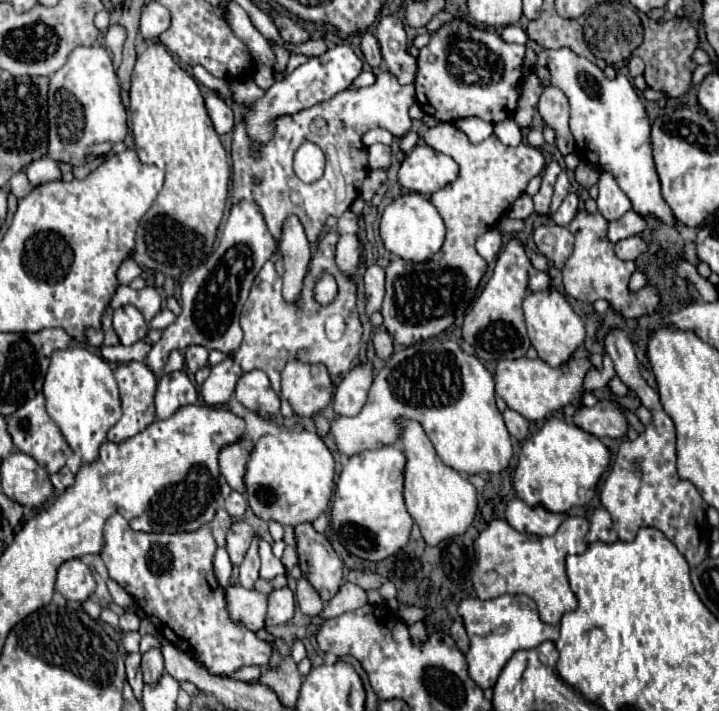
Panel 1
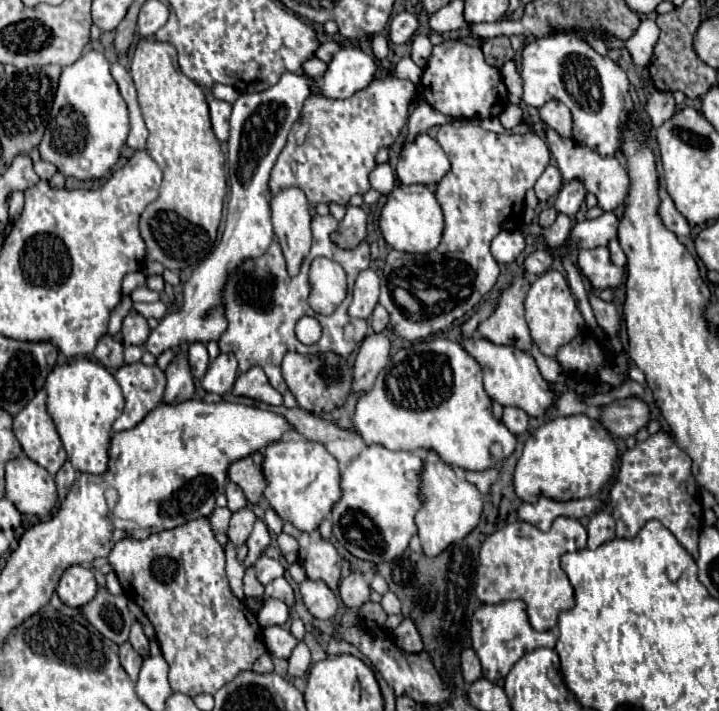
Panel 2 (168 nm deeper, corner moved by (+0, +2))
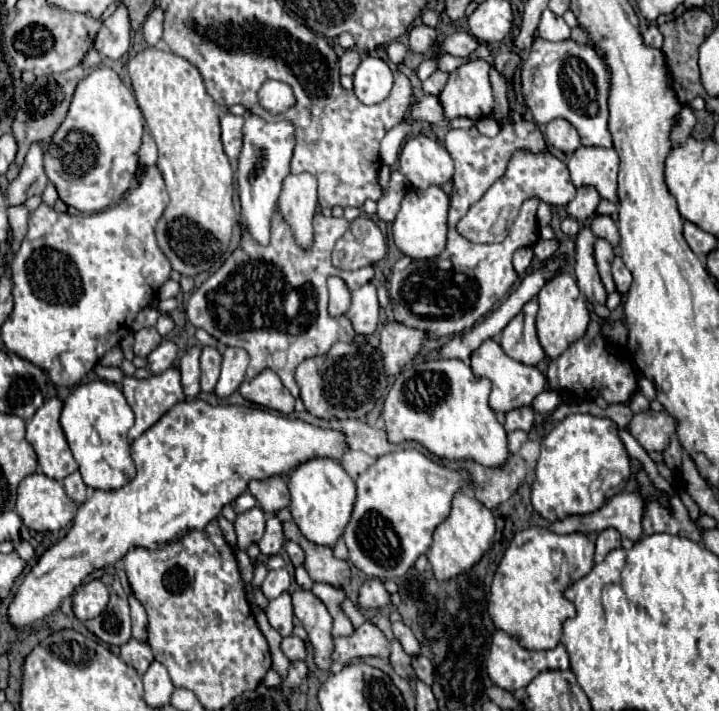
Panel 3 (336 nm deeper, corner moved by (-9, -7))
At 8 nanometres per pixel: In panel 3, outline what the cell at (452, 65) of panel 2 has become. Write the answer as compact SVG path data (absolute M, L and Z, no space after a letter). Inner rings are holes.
M480 57L468 59L454 73L450 73L446 87L438 97L446 119L484 119L492 115L494 93L488 73L490 65Z

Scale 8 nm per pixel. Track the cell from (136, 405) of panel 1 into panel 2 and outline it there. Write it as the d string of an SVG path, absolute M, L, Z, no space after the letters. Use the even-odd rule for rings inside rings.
M135 362L121 366L115 372L115 380L125 396L125 410L113 424L113 430L121 432L137 426L163 400L165 374L157 366Z

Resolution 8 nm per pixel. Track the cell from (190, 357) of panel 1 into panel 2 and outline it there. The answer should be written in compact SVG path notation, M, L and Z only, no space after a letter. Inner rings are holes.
M193 342L187 350L189 354L189 366L191 366L191 374L195 378L203 378L205 376L205 370L209 366L209 354L207 354L207 348L203 342Z

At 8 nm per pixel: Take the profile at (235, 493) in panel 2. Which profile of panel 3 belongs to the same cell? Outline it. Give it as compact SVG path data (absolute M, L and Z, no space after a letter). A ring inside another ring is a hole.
M244 491L244 493L232 503L232 507L234 507L236 513L244 513L244 511L250 511L252 507L256 507L256 501L254 501L254 497L252 497L248 491Z

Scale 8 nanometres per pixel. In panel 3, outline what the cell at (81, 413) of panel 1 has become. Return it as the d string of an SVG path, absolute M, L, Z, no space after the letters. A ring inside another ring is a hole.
M94 379L90 383L74 387L64 401L60 425L80 467L80 475L88 487L106 491L120 489L136 475L126 437L128 429L134 425L134 413L114 383Z

